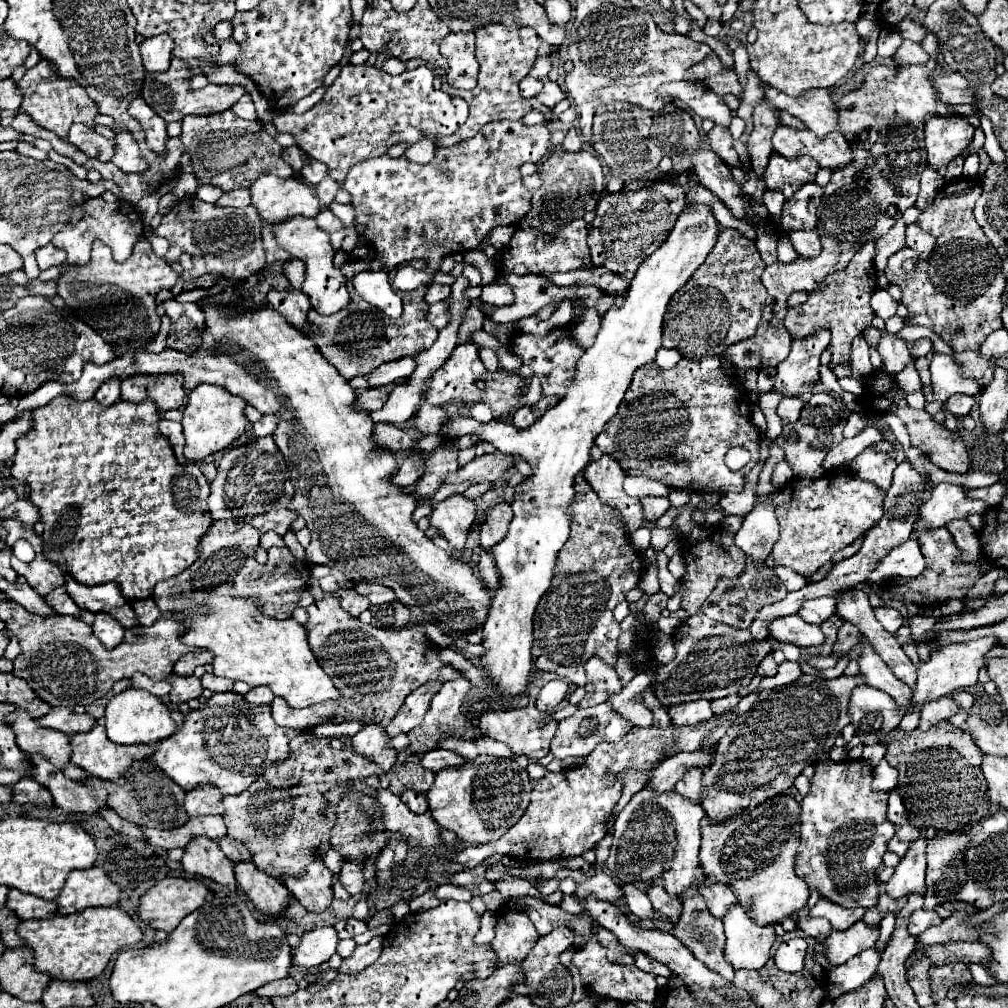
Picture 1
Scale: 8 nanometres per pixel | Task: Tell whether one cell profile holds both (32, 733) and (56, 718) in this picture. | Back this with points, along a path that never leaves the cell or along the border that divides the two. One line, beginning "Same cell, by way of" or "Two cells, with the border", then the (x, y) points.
Two cells, with the border (36, 719), (36, 722), (41, 727), (57, 729), (57, 731), (62, 731), (63, 733), (68, 734)

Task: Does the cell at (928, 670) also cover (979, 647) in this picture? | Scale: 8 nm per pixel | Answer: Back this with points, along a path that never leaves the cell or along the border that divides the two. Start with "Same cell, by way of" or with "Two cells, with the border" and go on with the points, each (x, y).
Same cell, by way of (953, 657)

